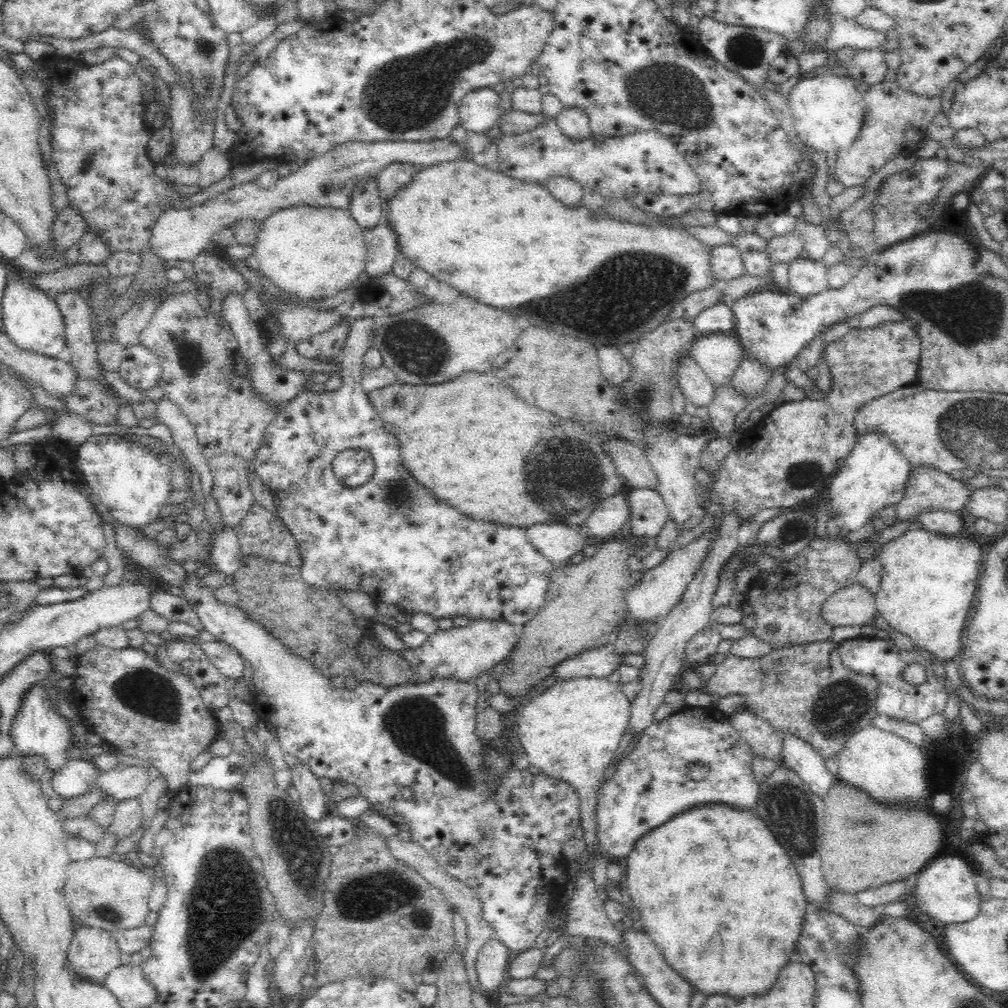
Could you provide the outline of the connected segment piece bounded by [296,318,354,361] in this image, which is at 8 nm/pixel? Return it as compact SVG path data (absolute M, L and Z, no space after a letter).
M345 318L344 321L332 326L330 330L312 336L308 340L297 342L296 350L298 354L304 356L304 358L316 358L316 361L321 358L326 361L337 358L341 354L345 338L349 335L349 324L352 324L353 321Z

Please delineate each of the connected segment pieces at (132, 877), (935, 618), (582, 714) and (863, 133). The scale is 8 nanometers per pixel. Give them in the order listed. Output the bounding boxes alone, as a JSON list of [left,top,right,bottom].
[[63,857,153,931],[874,525,984,661],[515,676,631,854],[835,80,942,188]]

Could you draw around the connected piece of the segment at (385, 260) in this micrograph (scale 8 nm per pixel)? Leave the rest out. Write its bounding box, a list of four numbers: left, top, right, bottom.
[362,220,401,278]

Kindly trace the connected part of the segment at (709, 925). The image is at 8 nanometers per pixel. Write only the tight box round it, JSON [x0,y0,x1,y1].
[623,804,808,999]

